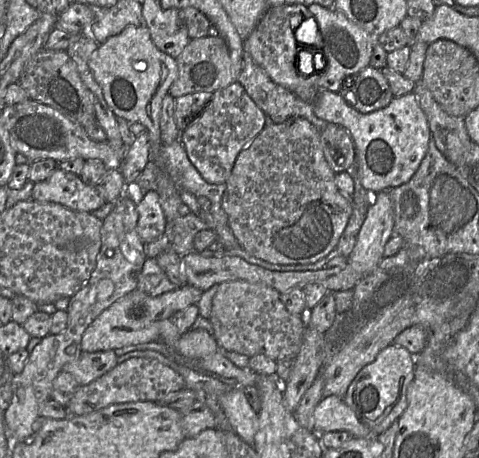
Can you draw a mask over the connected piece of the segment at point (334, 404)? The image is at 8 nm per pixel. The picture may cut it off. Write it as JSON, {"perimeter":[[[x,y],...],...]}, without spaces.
{"perimeter":[[[332,395],[324,397],[314,410],[314,431],[318,434],[346,431],[353,437],[371,438],[372,431],[365,426],[344,398]]]}

